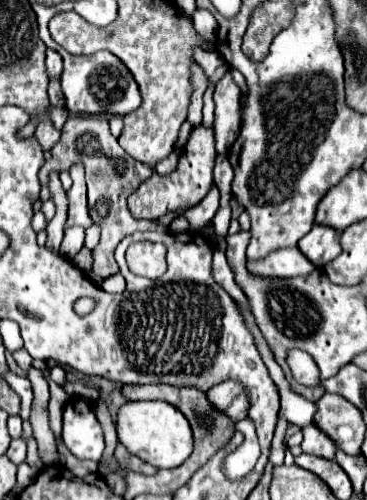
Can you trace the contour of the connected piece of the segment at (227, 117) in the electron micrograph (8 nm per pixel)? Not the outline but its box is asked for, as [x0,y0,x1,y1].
[215,73,241,153]

